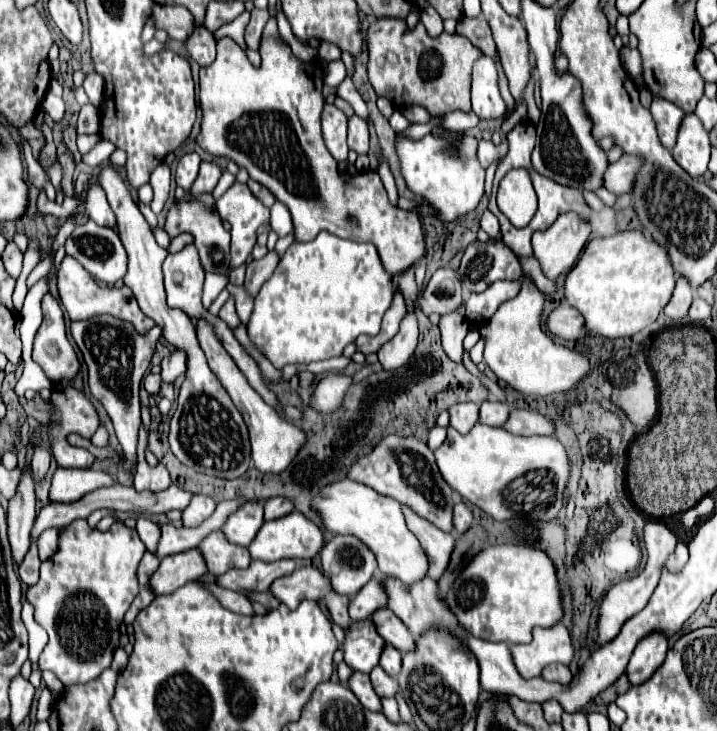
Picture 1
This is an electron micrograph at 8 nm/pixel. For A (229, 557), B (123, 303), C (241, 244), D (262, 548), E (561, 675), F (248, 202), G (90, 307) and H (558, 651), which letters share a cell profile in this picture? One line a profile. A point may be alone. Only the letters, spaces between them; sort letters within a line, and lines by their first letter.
A
B G
C F
D
E
H

